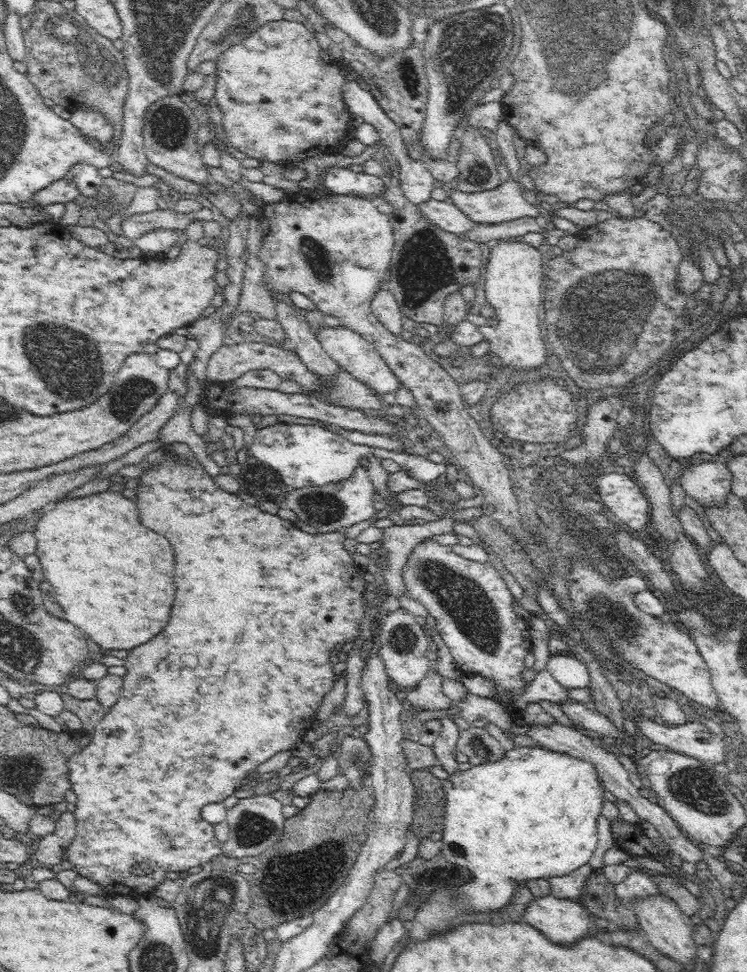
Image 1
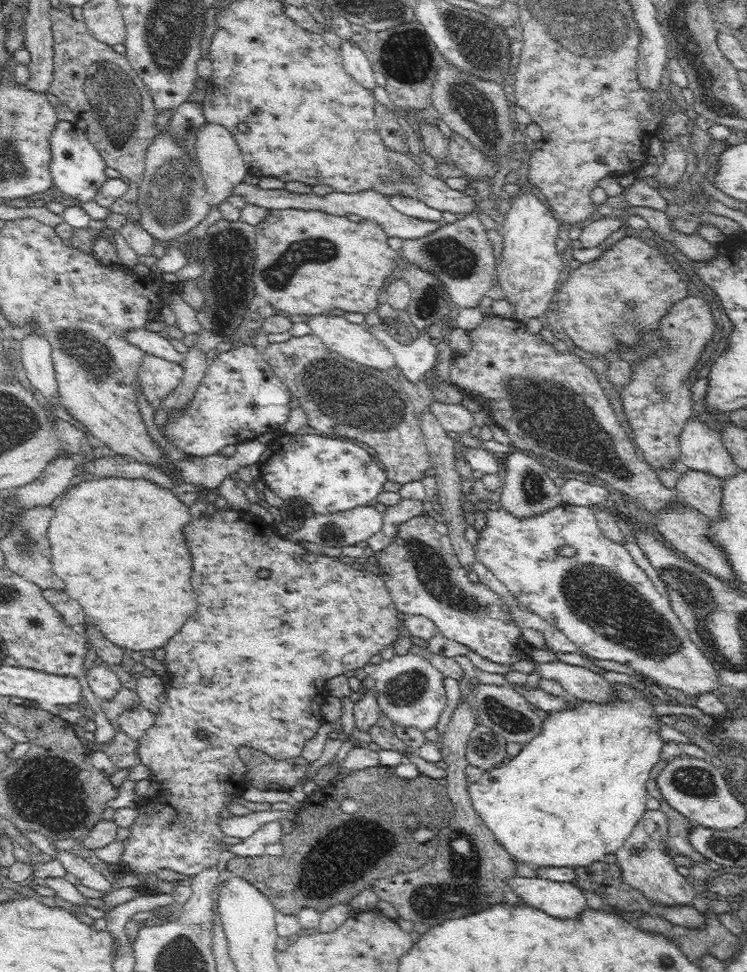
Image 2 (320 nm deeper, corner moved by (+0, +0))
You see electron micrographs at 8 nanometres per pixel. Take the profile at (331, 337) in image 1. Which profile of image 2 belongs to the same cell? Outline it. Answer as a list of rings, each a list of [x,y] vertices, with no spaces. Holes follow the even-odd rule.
[[[322,313],[312,315],[307,321],[311,328],[311,333],[319,336],[322,342],[332,351],[338,353],[340,358],[347,358],[352,362],[360,362],[364,366],[386,371],[388,368],[396,367],[394,355],[383,345],[371,332],[367,326],[354,324],[345,316]]]

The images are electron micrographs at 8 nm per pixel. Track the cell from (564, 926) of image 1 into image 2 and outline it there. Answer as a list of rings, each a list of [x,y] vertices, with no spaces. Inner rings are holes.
[[[517,875],[508,878],[506,884],[522,898],[521,902],[556,918],[576,918],[589,908],[584,893],[576,884]]]

